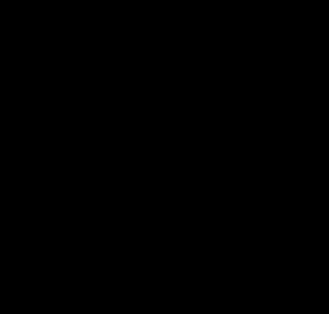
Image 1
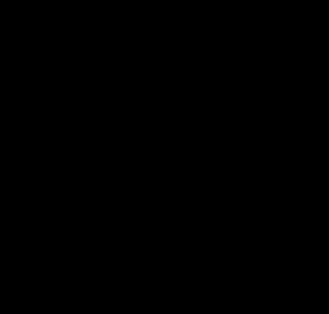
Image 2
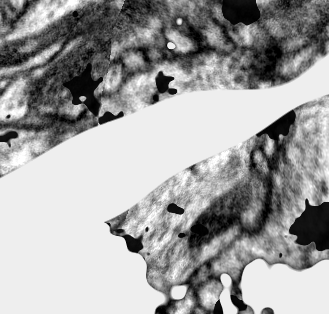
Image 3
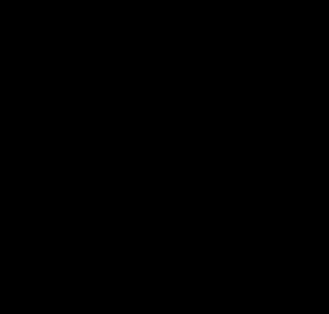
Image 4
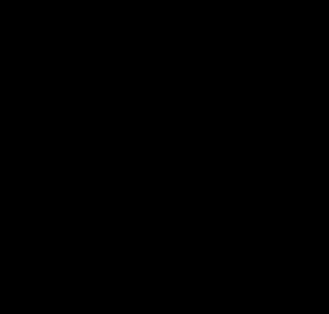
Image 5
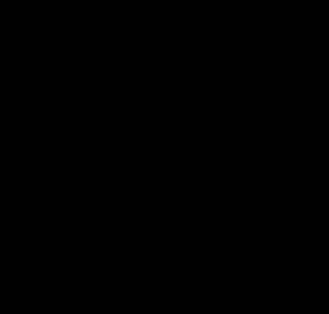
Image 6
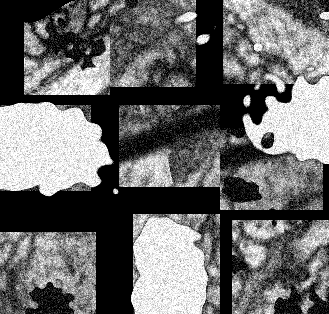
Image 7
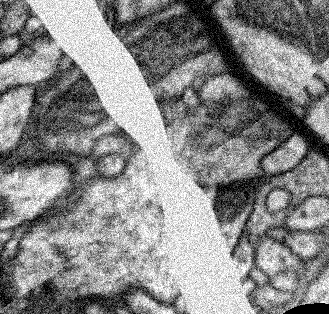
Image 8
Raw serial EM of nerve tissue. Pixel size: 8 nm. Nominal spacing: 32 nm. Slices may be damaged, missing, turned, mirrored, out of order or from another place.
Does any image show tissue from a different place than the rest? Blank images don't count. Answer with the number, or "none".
none

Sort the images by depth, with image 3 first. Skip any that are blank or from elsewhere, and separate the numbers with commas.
3, 7, 8

